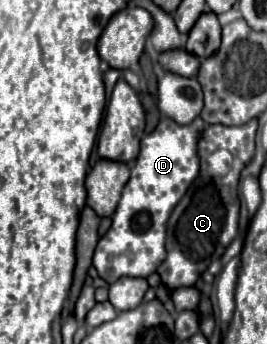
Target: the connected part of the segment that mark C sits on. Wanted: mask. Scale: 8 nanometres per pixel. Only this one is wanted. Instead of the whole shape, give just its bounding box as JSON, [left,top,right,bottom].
[157,184,239,290]

